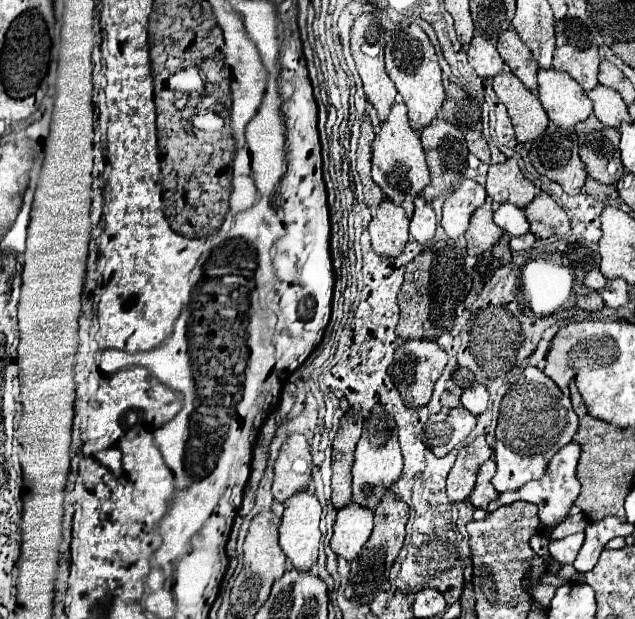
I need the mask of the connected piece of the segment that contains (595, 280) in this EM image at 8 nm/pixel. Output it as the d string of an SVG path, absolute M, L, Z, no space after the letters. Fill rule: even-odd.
M594 267L594 269L590 269L590 271L586 273L584 285L590 287L590 289L594 289L594 291L602 291L602 289L606 287L606 279L604 279L604 275L600 273L600 269Z

